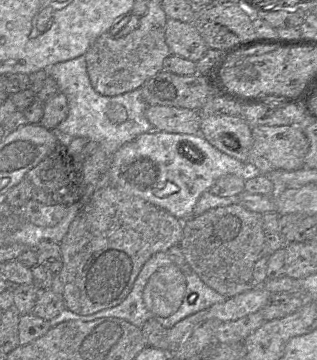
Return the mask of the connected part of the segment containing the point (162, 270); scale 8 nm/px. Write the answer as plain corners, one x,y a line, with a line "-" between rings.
175,245
164,252
153,255
143,266
129,295
117,306
98,311
91,315
76,314
63,309
56,317
49,320
50,326
77,320
89,322
102,317
116,317
143,328
150,320
156,320
163,327
170,329
181,320
225,302
228,298
207,286
187,262
180,245

